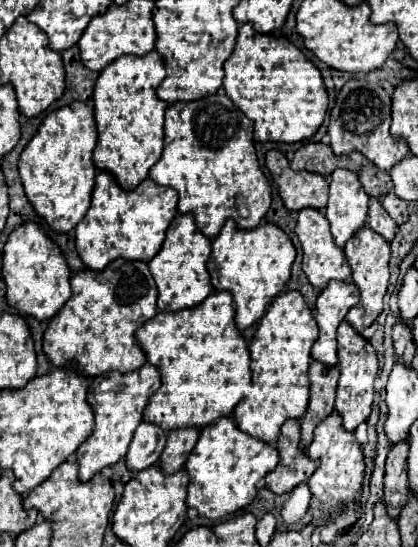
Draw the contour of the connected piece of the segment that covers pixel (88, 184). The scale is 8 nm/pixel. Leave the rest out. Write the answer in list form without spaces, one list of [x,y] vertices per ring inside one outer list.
[[[72,102],[60,110],[50,112],[36,136],[28,142],[18,160],[20,180],[34,212],[46,220],[54,232],[70,232],[86,214],[94,190],[96,168],[92,150],[96,146],[94,112],[84,102]]]

